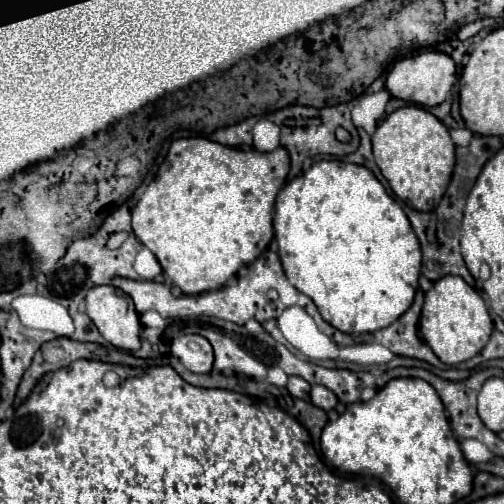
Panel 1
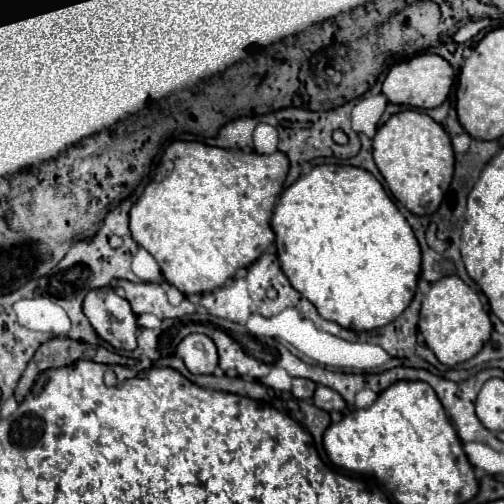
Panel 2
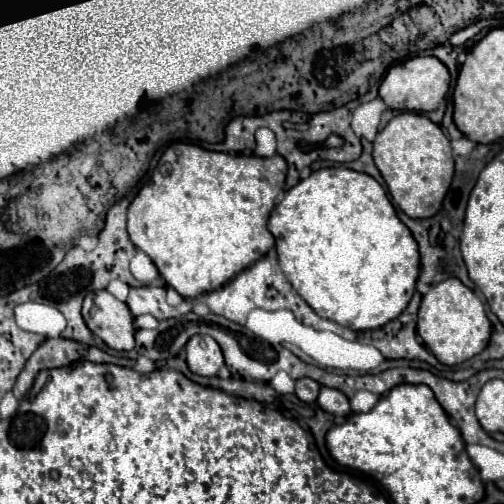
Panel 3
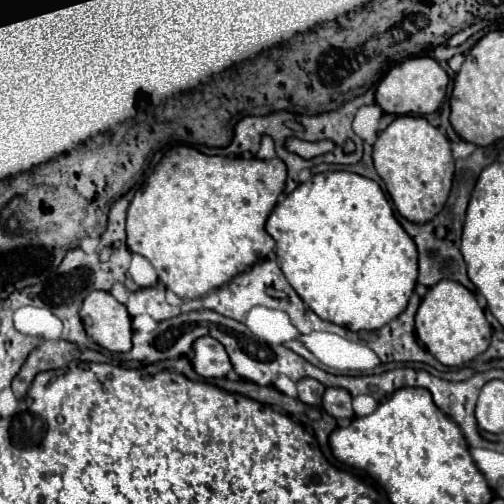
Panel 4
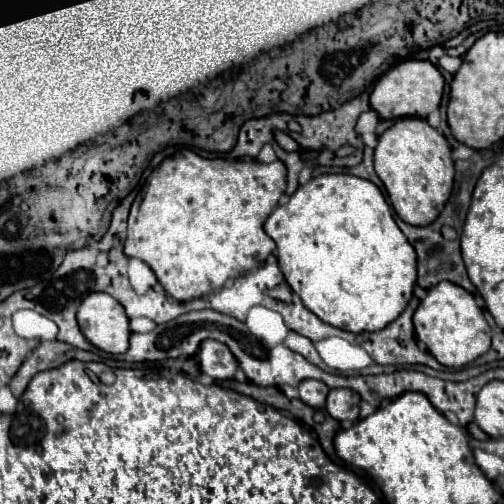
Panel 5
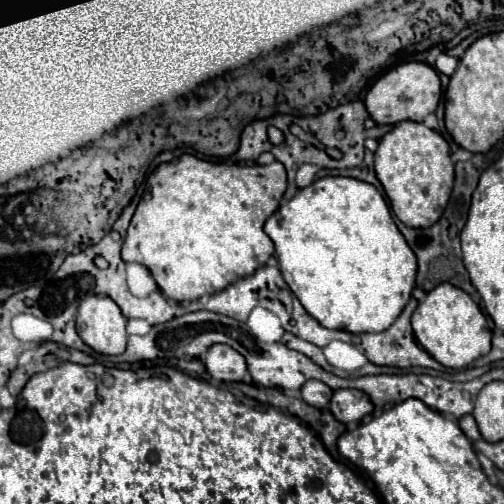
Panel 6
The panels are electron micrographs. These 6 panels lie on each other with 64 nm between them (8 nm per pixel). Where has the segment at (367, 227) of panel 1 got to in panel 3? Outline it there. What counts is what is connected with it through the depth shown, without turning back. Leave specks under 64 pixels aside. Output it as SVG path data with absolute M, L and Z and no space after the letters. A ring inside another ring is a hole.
M348 168L312 172L284 194L268 230L276 238L280 268L304 302L320 318L354 332L394 320L416 290L418 244L396 216L384 188L368 174Z

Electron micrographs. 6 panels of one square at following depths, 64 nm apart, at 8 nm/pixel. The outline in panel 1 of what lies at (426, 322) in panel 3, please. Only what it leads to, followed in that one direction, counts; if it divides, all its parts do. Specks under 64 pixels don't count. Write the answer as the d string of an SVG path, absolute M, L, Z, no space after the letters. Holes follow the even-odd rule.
M444 276L426 292L420 316L420 334L444 364L455 366L476 356L490 340L493 330L484 300L460 276Z

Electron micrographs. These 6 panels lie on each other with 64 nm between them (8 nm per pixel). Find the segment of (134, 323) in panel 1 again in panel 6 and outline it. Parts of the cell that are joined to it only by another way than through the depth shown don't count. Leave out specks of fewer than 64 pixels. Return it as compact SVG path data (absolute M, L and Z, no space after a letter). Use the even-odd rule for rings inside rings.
M108 296L86 298L76 316L78 336L94 352L114 356L126 350L126 318Z

